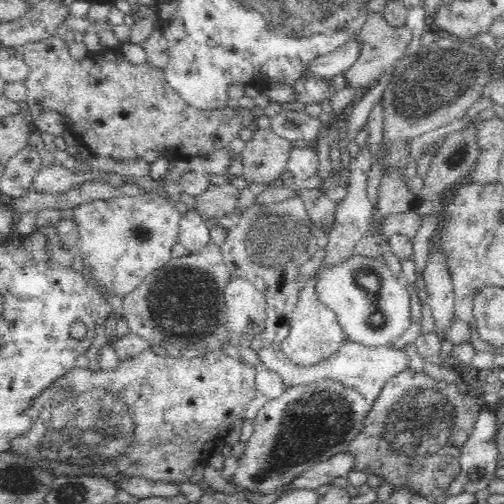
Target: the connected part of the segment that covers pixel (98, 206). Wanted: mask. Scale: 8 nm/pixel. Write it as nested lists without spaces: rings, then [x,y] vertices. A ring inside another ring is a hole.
[[[156,193],[142,196],[112,197],[92,203],[82,204],[74,209],[74,219],[78,223],[79,242],[77,247],[84,262],[84,275],[98,279],[98,282],[112,294],[123,297],[132,292],[150,272],[165,265],[171,258],[171,248],[179,238],[179,226],[182,213],[171,202]]]

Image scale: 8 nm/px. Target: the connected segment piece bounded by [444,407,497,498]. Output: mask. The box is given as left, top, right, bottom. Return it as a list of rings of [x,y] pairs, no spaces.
[[[484,407],[478,413],[470,438],[459,450],[461,469],[445,488],[447,498],[484,490],[496,477],[497,450],[494,442],[495,416],[492,409]]]

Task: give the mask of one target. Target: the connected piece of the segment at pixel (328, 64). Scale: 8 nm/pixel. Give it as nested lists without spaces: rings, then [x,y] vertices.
[[[353,37],[347,40],[347,44],[339,50],[312,58],[300,72],[300,79],[304,83],[313,79],[316,79],[316,81],[330,81],[350,68],[356,58],[358,58],[358,42],[355,42]]]

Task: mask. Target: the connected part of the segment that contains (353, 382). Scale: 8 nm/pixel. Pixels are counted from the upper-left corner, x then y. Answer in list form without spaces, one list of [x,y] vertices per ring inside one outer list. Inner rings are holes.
[[[347,340],[338,347],[336,352],[326,355],[326,358],[309,365],[293,363],[280,348],[271,345],[257,345],[258,355],[265,366],[276,372],[286,386],[295,384],[310,384],[321,380],[331,380],[342,386],[353,388],[359,392],[370,408],[386,383],[399,372],[408,370],[412,364],[412,356],[404,347],[395,348],[394,346],[384,345],[382,347],[368,348],[362,344]]]

